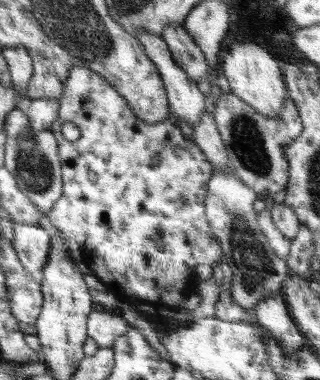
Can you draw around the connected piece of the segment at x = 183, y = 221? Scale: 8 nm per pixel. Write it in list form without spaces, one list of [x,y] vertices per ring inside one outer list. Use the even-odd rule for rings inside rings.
[[[77,66],[69,70],[68,78],[62,90],[62,96],[58,101],[58,115],[57,119],[53,121],[51,132],[59,143],[58,152],[61,162],[63,193],[46,216],[63,236],[73,242],[75,255],[79,263],[86,271],[97,277],[105,285],[107,292],[116,294],[121,299],[135,302],[141,309],[148,312],[146,319],[154,324],[157,336],[160,342],[163,342],[165,333],[168,333],[171,329],[183,328],[183,326],[187,326],[191,322],[191,320],[183,319],[187,312],[186,308],[183,307],[183,300],[185,300],[185,297],[194,297],[195,284],[197,282],[195,270],[198,264],[211,265],[212,263],[219,263],[224,256],[223,249],[221,249],[218,238],[207,221],[204,210],[207,195],[206,187],[213,174],[212,165],[194,140],[187,140],[183,136],[183,132],[181,132],[181,128],[175,118],[170,117],[155,124],[143,121],[143,119],[133,114],[129,103],[125,102],[125,98],[116,91],[116,88],[109,84],[105,77],[97,74],[97,72],[93,72],[93,70],[89,70],[89,68]],[[64,122],[73,122],[73,124],[77,125],[77,128],[81,131],[79,140],[71,143],[66,142],[61,133],[61,127]]]

